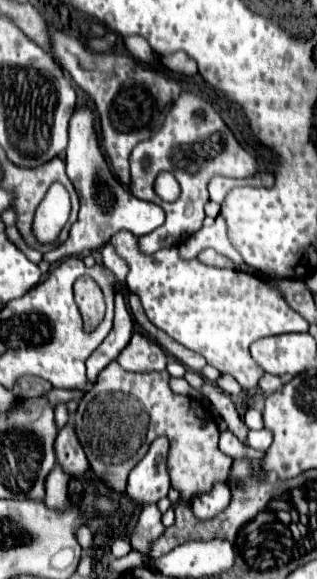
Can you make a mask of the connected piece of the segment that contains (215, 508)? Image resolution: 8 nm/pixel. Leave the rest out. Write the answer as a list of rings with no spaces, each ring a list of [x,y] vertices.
[[[216,483],[210,493],[196,495],[190,501],[190,509],[194,511],[194,517],[200,519],[200,521],[216,517],[228,505],[230,505],[230,489],[226,487],[226,483]]]

